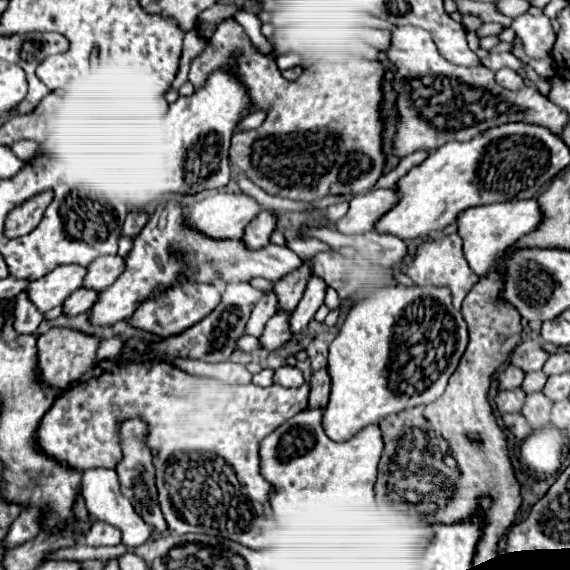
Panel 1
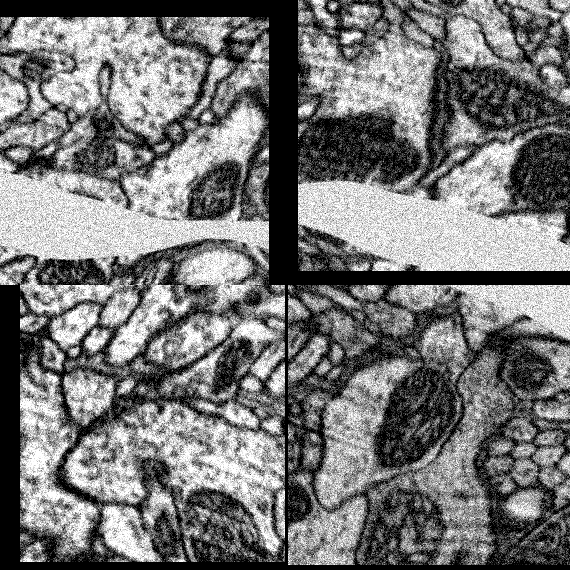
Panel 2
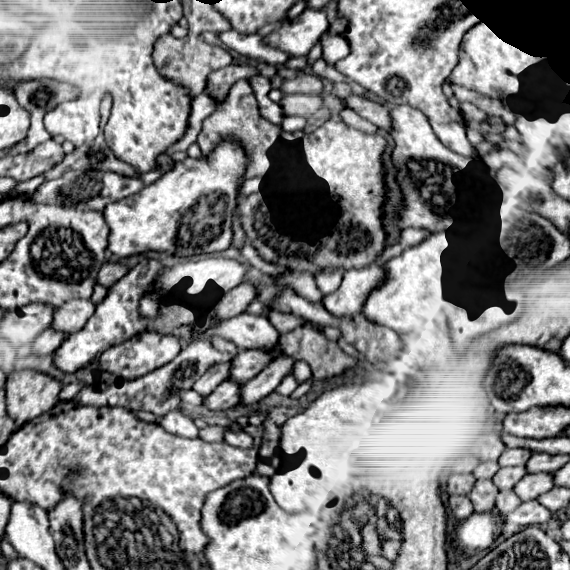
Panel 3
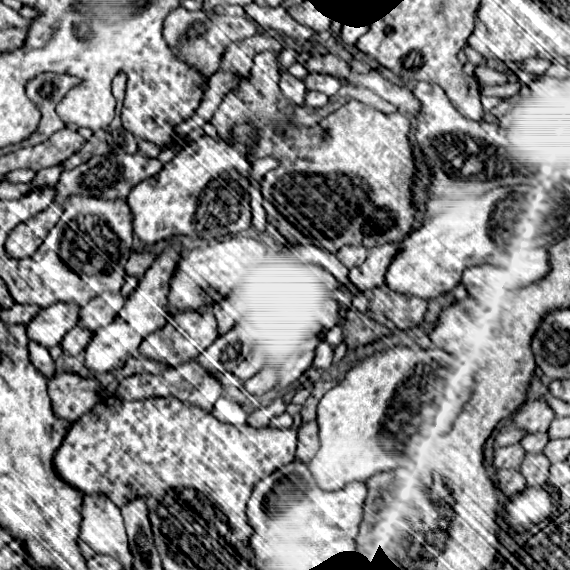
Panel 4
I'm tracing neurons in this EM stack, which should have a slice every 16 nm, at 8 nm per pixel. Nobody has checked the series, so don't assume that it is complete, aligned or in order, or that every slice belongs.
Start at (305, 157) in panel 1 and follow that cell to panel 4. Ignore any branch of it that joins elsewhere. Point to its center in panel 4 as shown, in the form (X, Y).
(349, 182)

